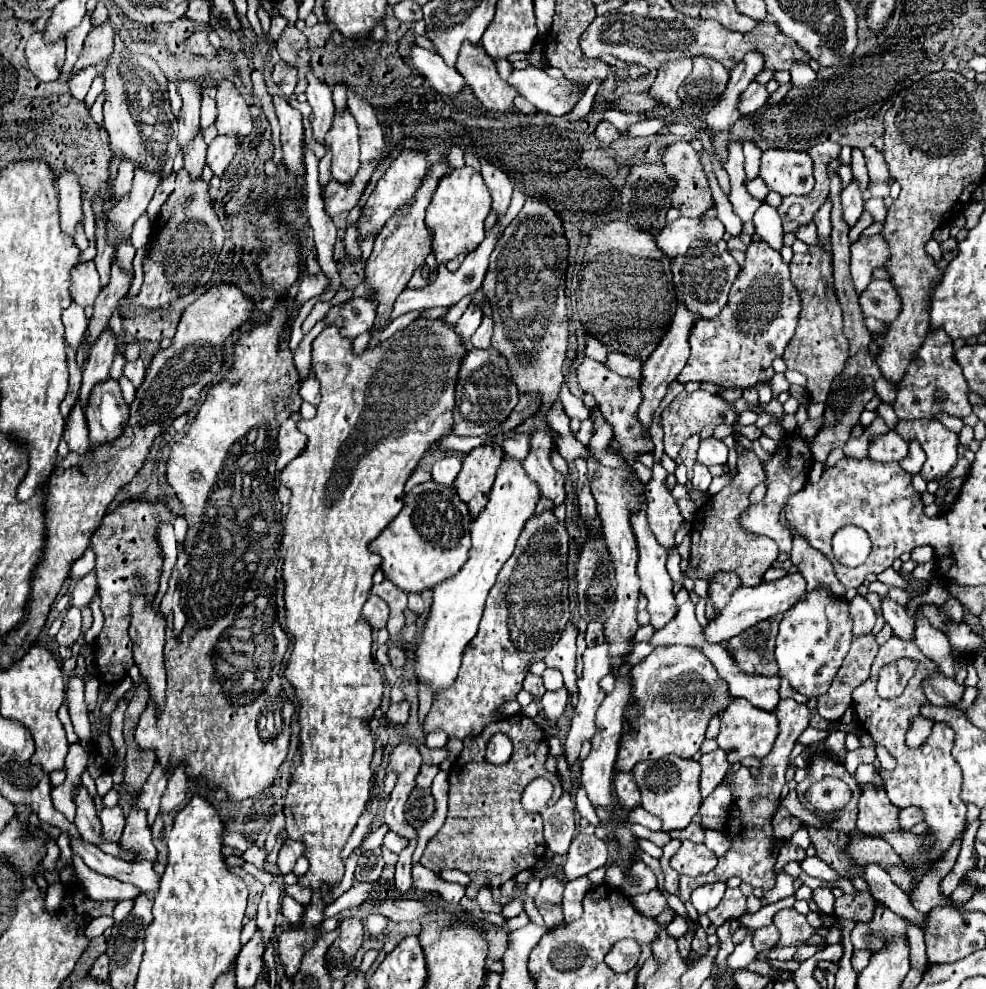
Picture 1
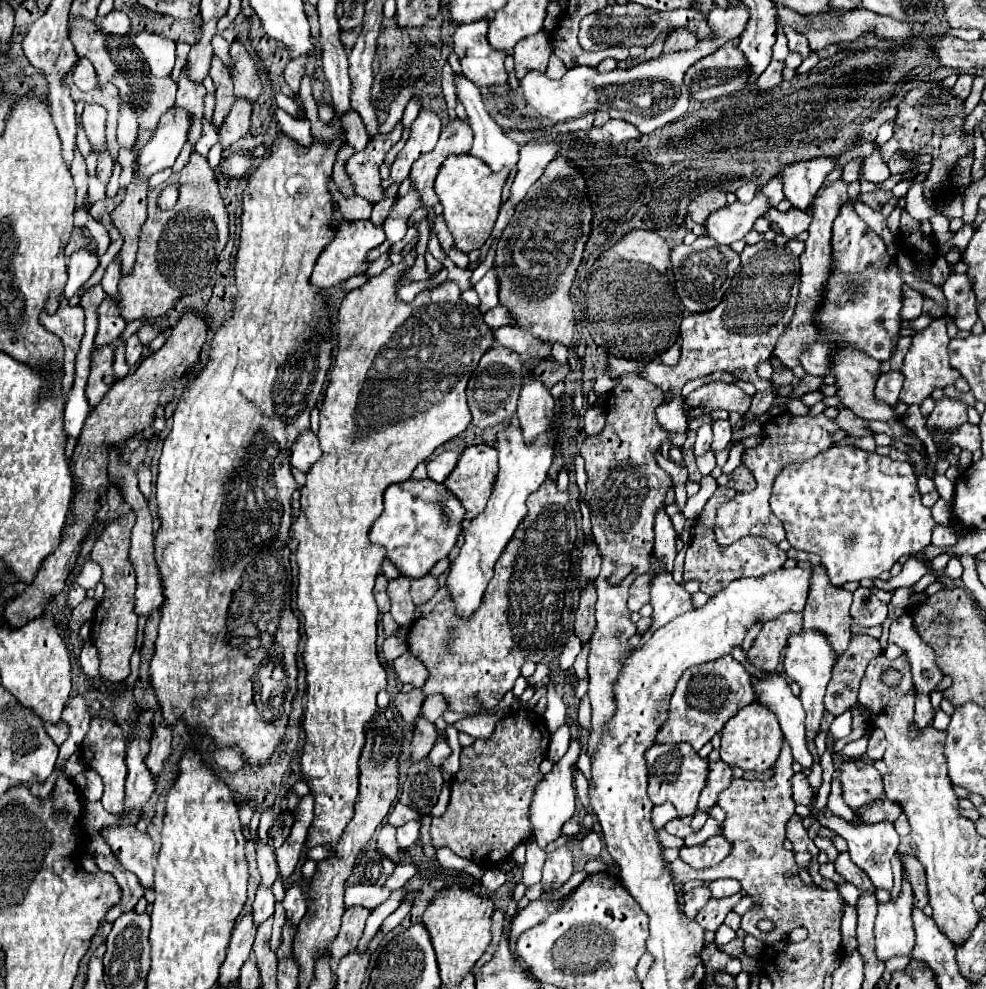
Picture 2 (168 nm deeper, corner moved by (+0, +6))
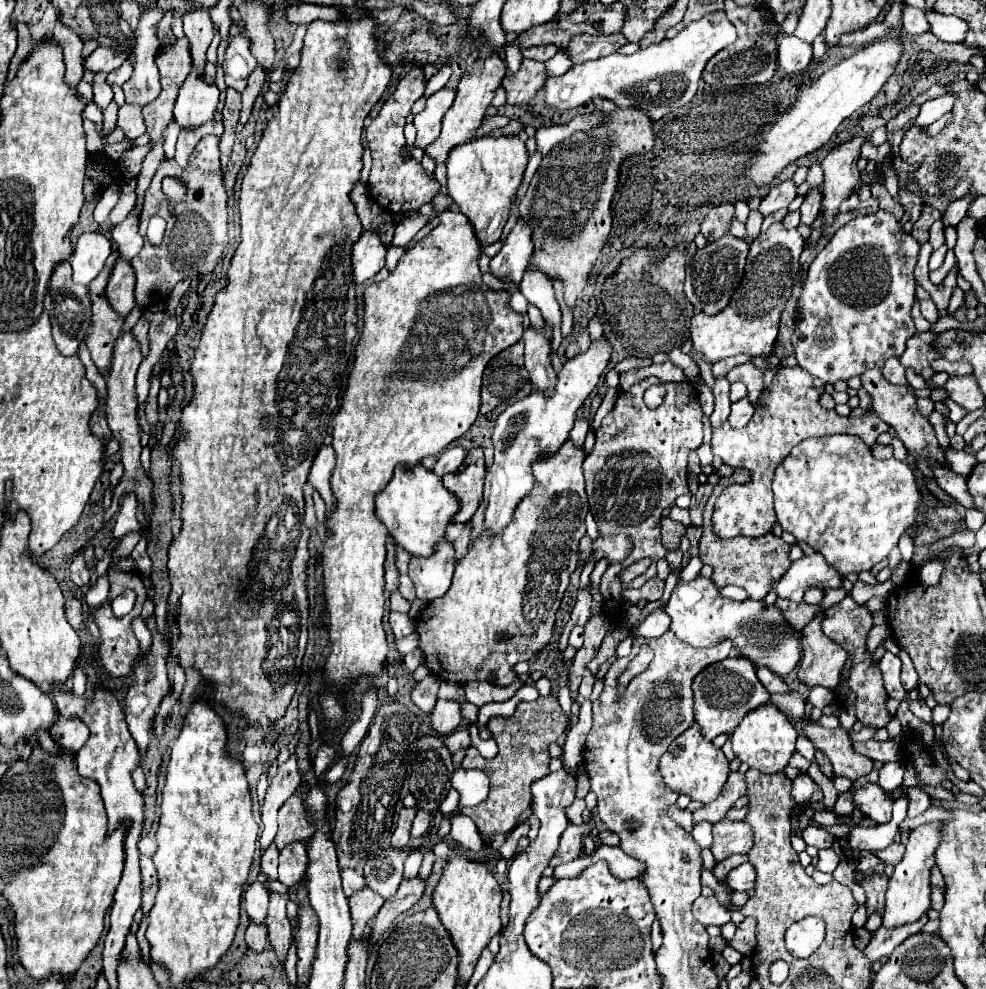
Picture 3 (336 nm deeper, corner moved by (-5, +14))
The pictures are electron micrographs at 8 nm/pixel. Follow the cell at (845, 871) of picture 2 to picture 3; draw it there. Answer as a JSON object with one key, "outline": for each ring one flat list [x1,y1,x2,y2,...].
{"outline":[[873,875,861,883,867,893,867,917,871,913,883,913,885,889,887,889,887,875]]}

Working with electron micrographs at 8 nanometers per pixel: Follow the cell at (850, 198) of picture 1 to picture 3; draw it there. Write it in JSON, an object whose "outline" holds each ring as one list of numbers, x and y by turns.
{"outline":[[879,209,873,215,857,217,843,225,827,247,813,259,807,271,807,279,799,297,799,311,795,319,795,333,791,345,801,369,823,383,849,381,863,375,867,369,883,367,889,357,899,357,905,349,905,341,915,335,911,319,911,293,915,299,915,263,921,245,911,233,903,231,903,225,892,214]]}

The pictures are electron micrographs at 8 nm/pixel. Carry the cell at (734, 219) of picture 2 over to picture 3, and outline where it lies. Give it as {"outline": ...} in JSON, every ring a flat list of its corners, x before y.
{"outline":[[783,181,783,183,771,187,769,195,761,201,759,211,763,215,769,215,769,213,773,213,777,209,787,207,795,197,797,197,797,185,793,181]]}

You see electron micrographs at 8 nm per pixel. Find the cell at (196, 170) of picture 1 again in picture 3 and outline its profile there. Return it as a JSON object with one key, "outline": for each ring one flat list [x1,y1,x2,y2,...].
{"outline":[[193,7,183,15,183,27,185,35,191,43,193,53,193,67,205,67,205,51,209,43,213,41,213,25,209,19,209,9]]}

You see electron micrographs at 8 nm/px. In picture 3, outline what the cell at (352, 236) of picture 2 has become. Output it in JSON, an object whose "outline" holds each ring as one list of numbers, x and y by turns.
{"outline":[[365,231,353,245,353,275,357,283,373,279,385,267,385,245,379,235]]}

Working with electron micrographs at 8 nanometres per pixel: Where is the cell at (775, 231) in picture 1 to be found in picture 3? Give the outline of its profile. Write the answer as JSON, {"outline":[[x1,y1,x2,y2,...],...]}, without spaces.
{"outline":[[815,163,815,165,811,165,811,169,809,169,807,181,799,187,799,195,803,195,805,191,809,191,809,189,813,189,813,187,821,187,821,185,823,185,823,169,821,169,819,163]]}

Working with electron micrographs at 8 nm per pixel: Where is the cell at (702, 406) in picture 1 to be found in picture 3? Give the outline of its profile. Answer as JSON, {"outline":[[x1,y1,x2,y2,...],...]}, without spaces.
{"outline":[[745,363,745,365,739,365,739,367,733,367,729,373,727,373,727,379,731,383,735,381,741,381,747,385,747,391,749,391,749,401,755,403,757,397,761,395,763,391,763,371,759,367,755,367,755,363]]}

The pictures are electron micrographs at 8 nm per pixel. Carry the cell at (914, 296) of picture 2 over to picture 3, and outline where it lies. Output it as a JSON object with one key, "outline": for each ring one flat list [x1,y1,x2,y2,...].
{"outline":[[917,287,917,299,919,299,919,303,921,303,921,313,923,313,923,317,933,325,933,323,939,319,939,311,937,311,935,303,931,301,929,293,927,293,923,287]]}

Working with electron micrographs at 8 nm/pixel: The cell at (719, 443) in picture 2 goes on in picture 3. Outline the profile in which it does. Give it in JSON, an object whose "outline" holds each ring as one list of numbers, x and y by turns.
{"outline":[[747,397,745,399,741,399,741,401,737,401,737,403,733,403,731,405,731,415,729,415,729,423,731,423,731,427,733,429,739,429,739,427,743,427,743,425,747,425,749,421,751,421,751,417,753,417,753,405,747,401]]}

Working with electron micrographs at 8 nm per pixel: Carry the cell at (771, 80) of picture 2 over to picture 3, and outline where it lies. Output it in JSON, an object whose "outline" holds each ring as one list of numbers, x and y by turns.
{"outline":[[785,35,779,41,779,69,785,73,801,73,813,59,811,43,805,43,793,35]]}

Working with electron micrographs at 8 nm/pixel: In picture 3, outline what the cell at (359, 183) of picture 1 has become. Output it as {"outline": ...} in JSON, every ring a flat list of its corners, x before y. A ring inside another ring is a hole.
{"outline":[[413,67,399,81,395,93,383,103,379,115,375,119,371,119,365,127,367,147,369,147,371,157,373,157,373,167,371,167,371,177,369,177,369,193,389,213,417,211,423,203,429,203,441,189,437,179,433,175,425,173,425,169,419,161,415,161,413,157,405,159,401,155,401,147,405,147,405,135,403,135,405,119,411,113,413,103,423,95,425,85,427,85,427,79,423,75,423,69],[377,167,379,167,379,171,377,171],[377,173,379,173,379,177,377,177]]}

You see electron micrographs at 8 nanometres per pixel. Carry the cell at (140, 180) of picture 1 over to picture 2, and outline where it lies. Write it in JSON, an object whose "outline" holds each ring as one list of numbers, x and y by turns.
{"outline":[[178,107,174,123,158,127,154,137,140,149,134,177,142,181,150,179,158,171,170,169,188,139,188,129,190,129,190,115,182,107]]}

